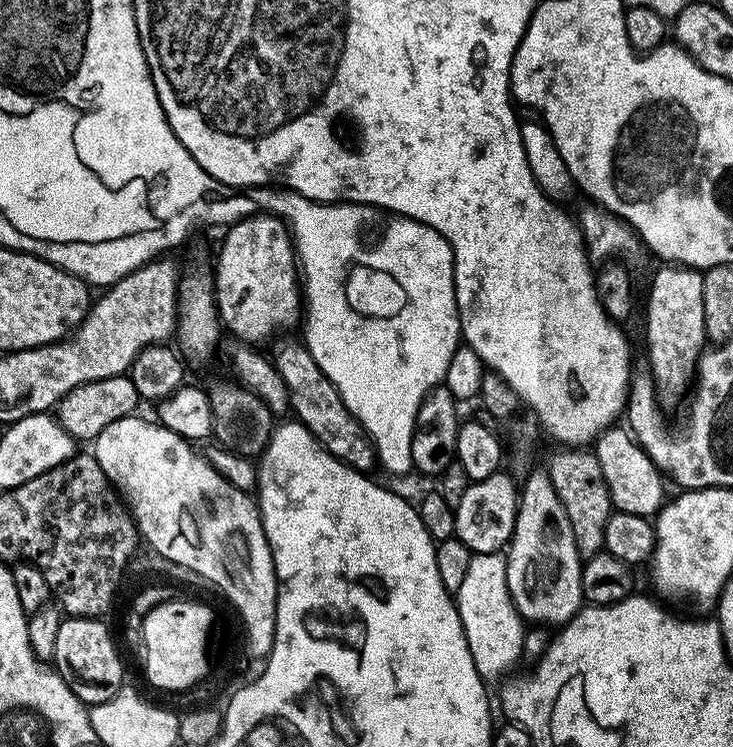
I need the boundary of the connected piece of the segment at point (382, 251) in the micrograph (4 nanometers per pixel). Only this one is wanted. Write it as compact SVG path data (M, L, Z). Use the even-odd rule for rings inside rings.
M260 190L252 194L236 194L231 200L230 197L224 196L220 200L220 220L224 226L231 226L239 222L245 216L253 215L259 209L261 213L279 216L281 220L290 225L292 239L296 245L296 258L299 267L302 269L302 296L306 301L306 311L302 316L302 329L304 328L305 336L302 336L303 343L306 345L308 352L318 362L322 374L338 390L342 402L362 422L362 426L370 434L370 438L376 443L376 454L379 463L384 464L384 468L394 475L400 476L403 472L412 472L413 465L411 460L411 440L412 435L416 432L416 415L419 412L420 404L423 403L425 396L441 383L440 380L448 372L448 367L452 364L452 359L457 359L458 349L462 344L460 334L460 315L456 309L456 291L454 290L454 266L452 265L452 247L434 230L429 224L423 224L417 220L407 218L393 219L393 224L388 224L384 228L384 233L380 236L377 244L364 245L364 227L368 224L368 219L374 215L371 207L363 204L347 204L344 202L338 204L326 204L319 200L306 198L300 192L291 190Z

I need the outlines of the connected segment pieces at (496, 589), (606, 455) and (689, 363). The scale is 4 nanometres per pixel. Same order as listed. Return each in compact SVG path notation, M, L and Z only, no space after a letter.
M475 553L467 567L465 581L454 594L471 657L479 676L488 684L501 681L508 674L507 670L519 663L526 631L525 621L510 598L507 565L503 553Z
M620 427L615 429L616 436L605 434L595 441L594 451L602 466L602 478L606 478L606 486L615 511L651 517L659 512L665 503L663 484L665 481L656 463L643 452L630 435L629 429Z
M665 263L660 266L660 269L652 276L652 285L648 288L648 313L644 316L644 328L648 331L648 356L652 359L650 363L650 371L652 373L652 379L656 385L656 395L665 409L672 408L680 399L687 397L690 392L690 385L694 380L694 373L696 371L696 365L700 363L701 356L706 351L706 337L704 335L704 315L702 314L702 282L704 281L704 272L695 268L685 268L679 264Z

